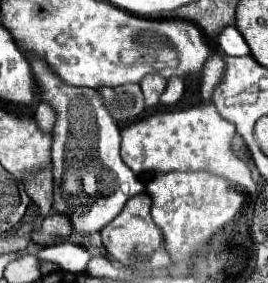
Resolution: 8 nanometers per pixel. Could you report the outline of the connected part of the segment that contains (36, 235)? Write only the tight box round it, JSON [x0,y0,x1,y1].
[31,215,71,245]

